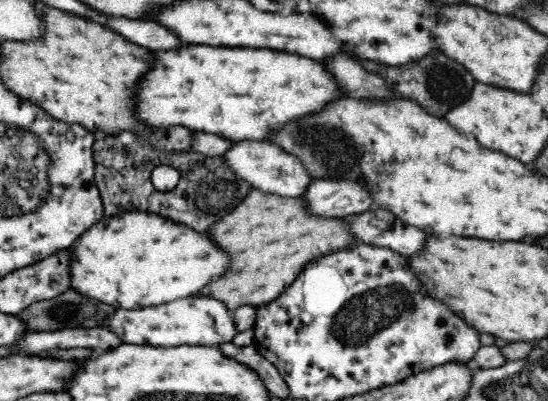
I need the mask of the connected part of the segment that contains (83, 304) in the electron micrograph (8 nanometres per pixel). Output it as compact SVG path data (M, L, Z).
M67 290L53 300L27 306L17 316L27 322L27 330L31 332L57 332L69 328L83 328L83 324L97 314L97 300L91 300L89 296L83 296L75 290Z

